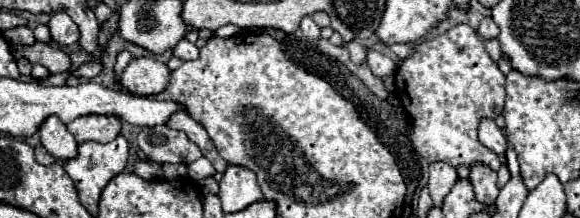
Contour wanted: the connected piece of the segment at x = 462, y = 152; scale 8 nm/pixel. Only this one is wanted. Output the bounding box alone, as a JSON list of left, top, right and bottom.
[395,25,505,171]

